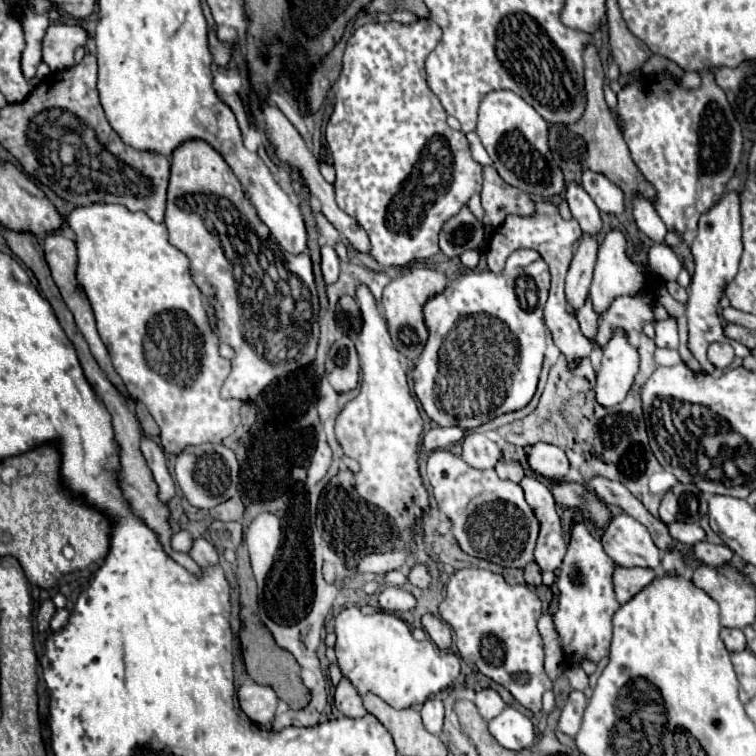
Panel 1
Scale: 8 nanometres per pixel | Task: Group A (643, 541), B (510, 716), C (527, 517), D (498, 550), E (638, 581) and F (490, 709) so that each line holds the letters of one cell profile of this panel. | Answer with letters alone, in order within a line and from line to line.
A
B
C D
E
F

